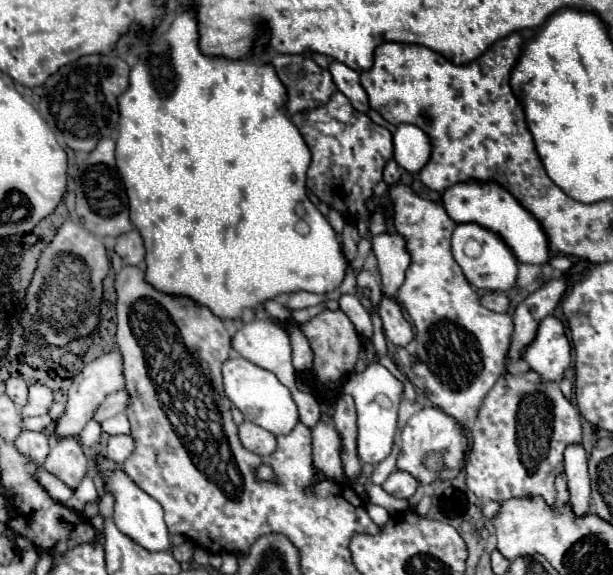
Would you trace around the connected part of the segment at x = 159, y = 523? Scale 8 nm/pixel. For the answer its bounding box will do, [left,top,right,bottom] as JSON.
[96,448,170,552]

